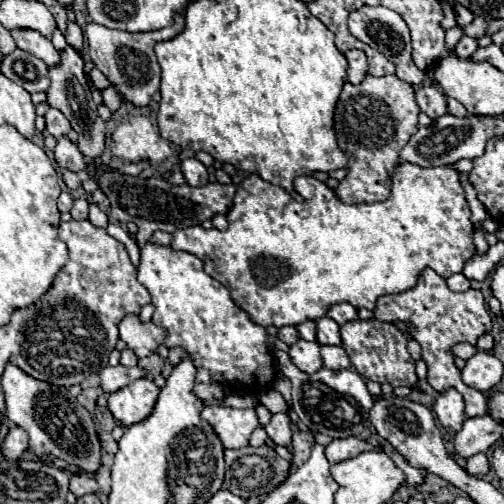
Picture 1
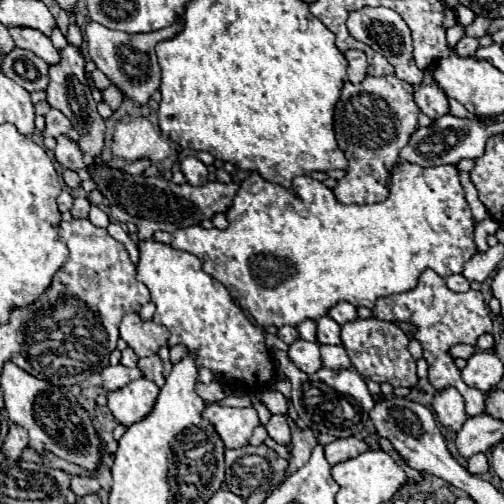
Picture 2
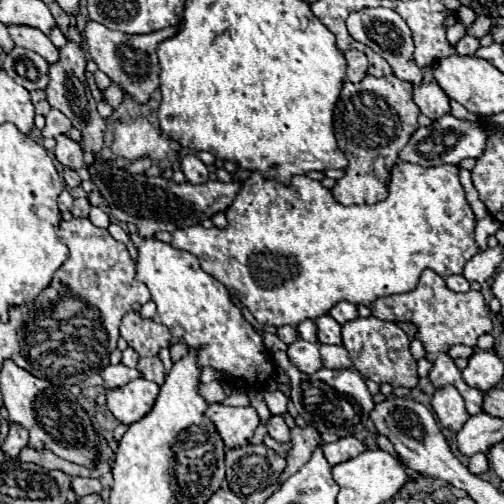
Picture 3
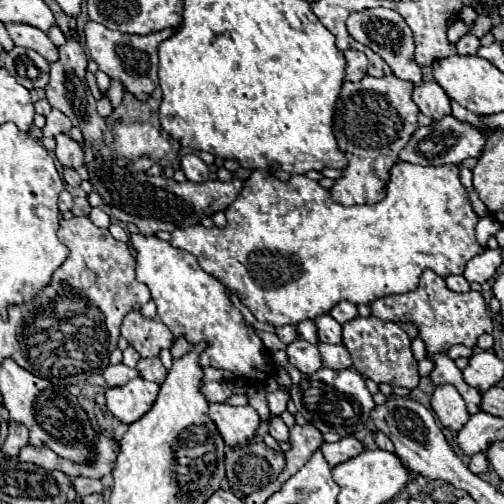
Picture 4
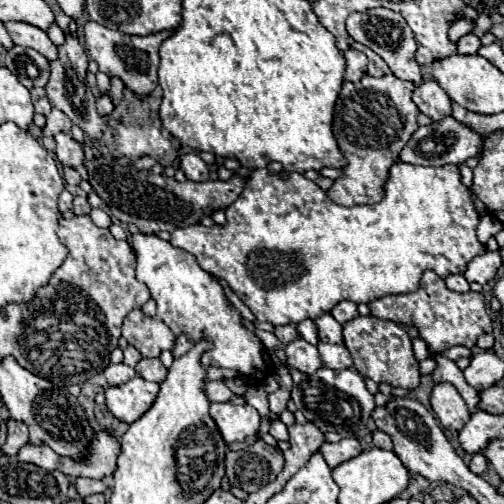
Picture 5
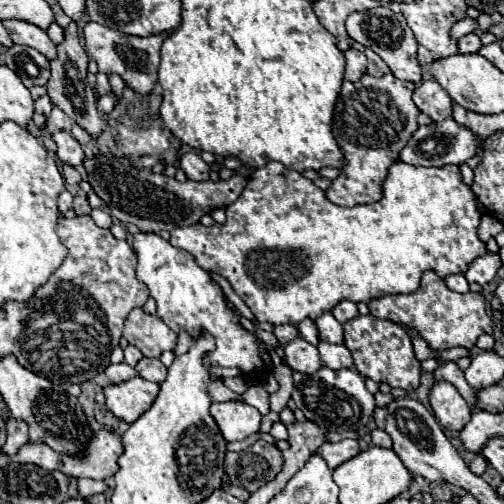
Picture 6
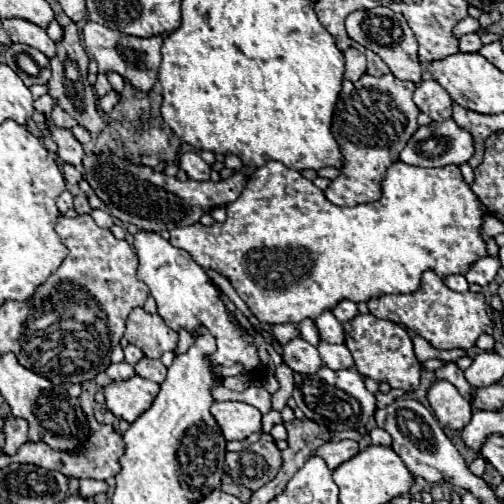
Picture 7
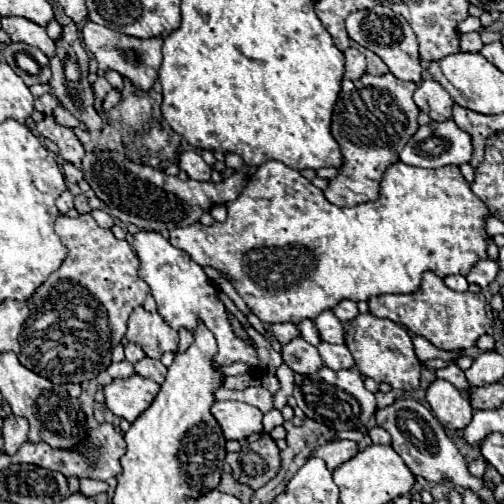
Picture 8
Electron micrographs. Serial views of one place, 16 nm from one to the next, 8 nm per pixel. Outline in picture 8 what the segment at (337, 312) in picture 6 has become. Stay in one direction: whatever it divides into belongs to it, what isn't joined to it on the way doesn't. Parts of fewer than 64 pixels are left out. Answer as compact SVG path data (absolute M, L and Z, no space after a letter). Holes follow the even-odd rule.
M342 300L342 302L334 308L334 314L338 316L340 322L348 322L348 320L352 320L352 318L358 316L358 306L356 306L356 302L352 302L352 300Z

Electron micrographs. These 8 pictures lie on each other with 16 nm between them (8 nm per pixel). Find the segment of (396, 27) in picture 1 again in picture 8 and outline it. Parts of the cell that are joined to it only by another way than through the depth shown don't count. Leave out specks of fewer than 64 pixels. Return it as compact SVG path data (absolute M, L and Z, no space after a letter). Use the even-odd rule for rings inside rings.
M376 6L372 10L358 10L352 12L346 20L346 30L348 36L358 42L360 46L372 50L378 58L382 58L382 62L390 68L390 72L398 78L398 80L412 80L412 82L420 82L420 74L422 74L422 66L420 66L420 54L418 54L418 42L416 42L416 34L412 32L408 20L404 20L404 16L400 16L398 12L394 12L388 6Z

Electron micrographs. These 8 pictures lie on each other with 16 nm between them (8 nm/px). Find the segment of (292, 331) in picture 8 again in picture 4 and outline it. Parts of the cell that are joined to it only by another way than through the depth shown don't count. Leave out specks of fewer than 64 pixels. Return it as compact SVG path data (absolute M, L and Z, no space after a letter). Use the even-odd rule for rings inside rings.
M278 326L278 328L276 328L276 336L278 336L284 344L290 344L292 340L298 338L298 332L296 332L296 326Z

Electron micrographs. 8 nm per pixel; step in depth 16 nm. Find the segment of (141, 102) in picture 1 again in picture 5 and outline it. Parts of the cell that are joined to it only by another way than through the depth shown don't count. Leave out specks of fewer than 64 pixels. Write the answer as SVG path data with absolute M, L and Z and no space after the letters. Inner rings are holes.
M86 22L84 26L84 40L86 40L86 50L90 58L96 60L100 72L108 76L120 76L132 92L138 96L148 96L154 86L158 84L158 64L160 64L160 44L170 36L170 32L158 32L152 36L128 36L124 32L110 30L102 24L96 22Z

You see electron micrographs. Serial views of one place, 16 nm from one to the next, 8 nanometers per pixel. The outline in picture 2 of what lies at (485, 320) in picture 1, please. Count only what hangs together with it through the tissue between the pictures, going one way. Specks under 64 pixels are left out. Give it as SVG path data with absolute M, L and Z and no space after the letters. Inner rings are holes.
M424 270L418 286L414 290L408 290L404 294L392 294L392 296L384 296L378 298L372 314L378 320L388 320L388 322L410 322L416 326L416 334L414 338L420 340L420 344L424 346L424 358L432 364L432 368L428 371L428 380L434 388L442 390L446 386L454 386L462 398L464 398L465 409L470 416L482 414L484 412L484 394L476 388L468 388L464 384L461 371L456 367L454 359L448 352L454 344L470 344L476 346L478 336L492 332L492 320L490 320L490 312L484 304L484 298L478 290L468 290L466 294L458 294L452 292L444 278L440 278L434 270Z

